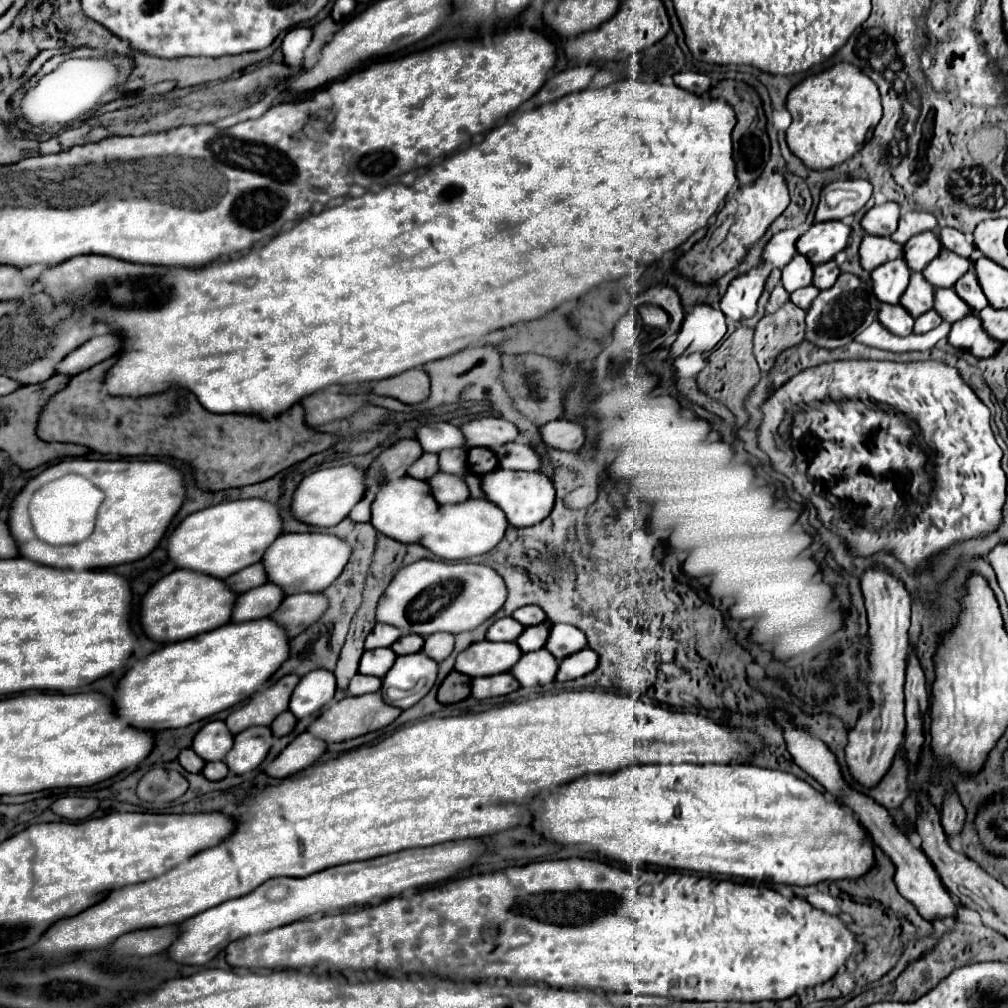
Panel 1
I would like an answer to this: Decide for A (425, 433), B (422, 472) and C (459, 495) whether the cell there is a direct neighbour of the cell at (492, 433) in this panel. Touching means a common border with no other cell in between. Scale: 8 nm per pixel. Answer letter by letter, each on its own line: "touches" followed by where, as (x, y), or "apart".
A: touches (463, 436)
B: apart
C: apart

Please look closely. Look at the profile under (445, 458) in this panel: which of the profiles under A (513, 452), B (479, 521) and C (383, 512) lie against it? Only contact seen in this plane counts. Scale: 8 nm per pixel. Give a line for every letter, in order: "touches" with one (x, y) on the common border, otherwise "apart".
A: apart
B: apart
C: apart

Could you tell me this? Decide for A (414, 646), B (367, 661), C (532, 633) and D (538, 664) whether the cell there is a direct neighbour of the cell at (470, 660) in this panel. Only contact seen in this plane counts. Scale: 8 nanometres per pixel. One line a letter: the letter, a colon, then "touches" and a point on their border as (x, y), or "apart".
A: apart
B: apart
C: touches (518, 647)
D: touches (516, 662)

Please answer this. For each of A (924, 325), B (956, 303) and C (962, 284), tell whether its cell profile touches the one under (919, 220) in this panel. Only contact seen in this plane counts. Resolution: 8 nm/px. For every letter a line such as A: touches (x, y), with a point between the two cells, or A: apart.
A: apart
B: apart
C: apart

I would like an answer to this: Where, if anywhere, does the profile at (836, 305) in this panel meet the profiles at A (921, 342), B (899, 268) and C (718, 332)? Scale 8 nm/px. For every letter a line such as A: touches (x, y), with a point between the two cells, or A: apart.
A: touches (863, 329)
B: touches (873, 291)
C: apart

